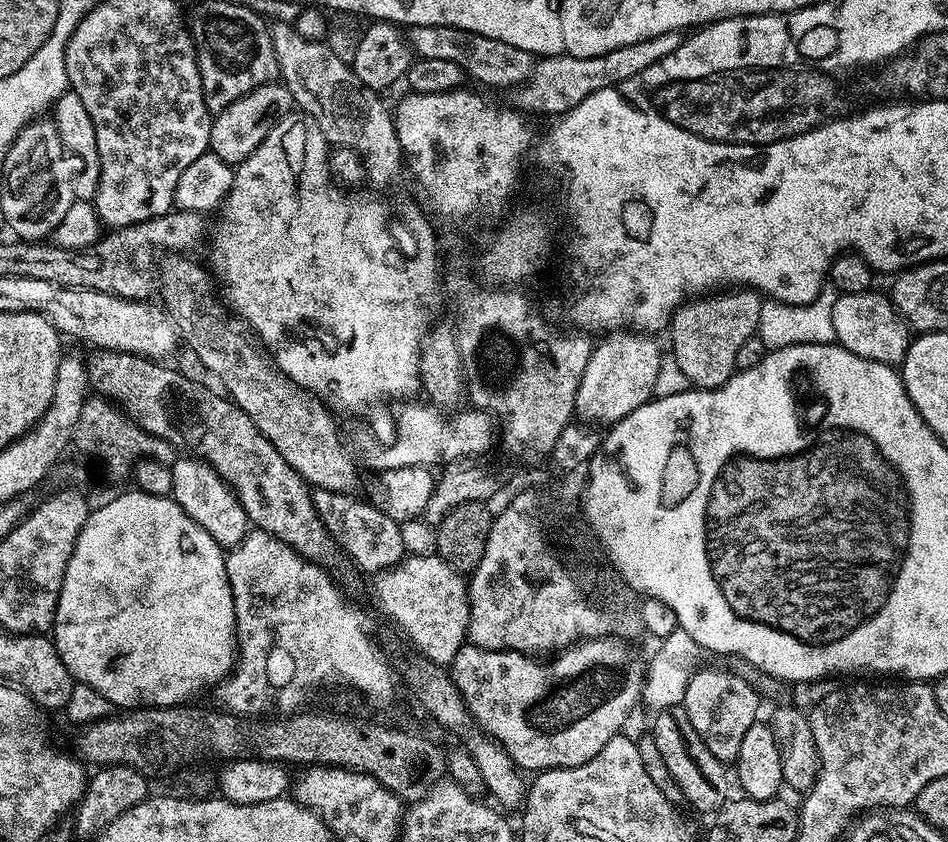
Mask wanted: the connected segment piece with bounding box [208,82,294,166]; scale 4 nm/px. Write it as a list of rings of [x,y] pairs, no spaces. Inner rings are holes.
[[[283,82],[258,86],[247,92],[242,98],[230,102],[226,110],[213,115],[209,149],[214,154],[218,154],[222,162],[239,166],[241,162],[250,158],[250,154],[254,154],[254,150],[258,150],[258,146],[262,146],[262,142],[270,134],[270,130],[274,130],[276,123],[292,115],[293,111],[292,95]]]

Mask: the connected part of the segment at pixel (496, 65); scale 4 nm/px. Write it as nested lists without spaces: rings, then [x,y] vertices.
[[[447,24],[446,26],[411,25],[407,29],[408,47],[417,57],[444,58],[456,62],[464,71],[465,77],[477,80],[480,84],[489,84],[492,88],[509,89],[511,86],[524,83],[532,75],[534,57],[531,52],[518,46],[510,46],[506,42],[498,42],[498,38],[486,38],[482,34],[474,34],[470,30],[462,30]]]

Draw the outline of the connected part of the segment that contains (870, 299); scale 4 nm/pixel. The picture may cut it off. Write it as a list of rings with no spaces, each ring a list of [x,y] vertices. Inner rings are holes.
[[[873,290],[862,294],[840,294],[834,302],[834,334],[835,343],[843,351],[858,354],[863,360],[873,360],[878,366],[900,366],[903,365],[904,356],[908,352],[910,343],[910,325],[901,316],[900,312],[892,304],[887,295],[879,296],[879,291]]]

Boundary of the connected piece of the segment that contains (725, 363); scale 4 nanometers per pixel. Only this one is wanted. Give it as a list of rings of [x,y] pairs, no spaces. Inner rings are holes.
[[[728,290],[723,294],[692,298],[672,313],[666,329],[666,336],[672,339],[670,355],[678,360],[679,368],[693,389],[721,388],[736,375],[738,350],[746,343],[746,338],[756,335],[761,314],[762,296],[755,290]]]

